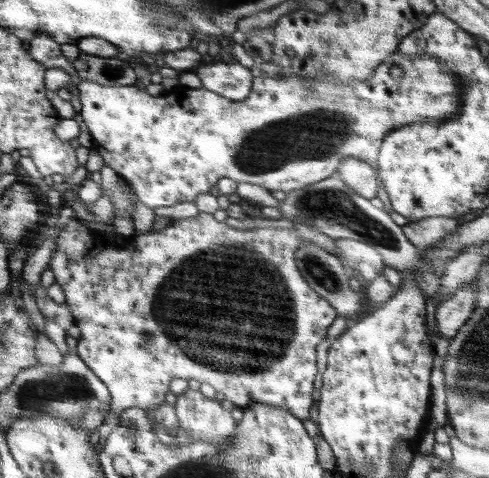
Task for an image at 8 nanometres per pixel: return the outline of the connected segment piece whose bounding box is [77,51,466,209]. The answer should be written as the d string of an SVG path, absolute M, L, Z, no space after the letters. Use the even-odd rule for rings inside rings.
M392 54L386 61L382 63L372 74L371 78L367 81L348 81L346 83L338 80L337 76L332 72L324 72L319 74L318 78L301 78L301 76L292 76L290 78L268 78L261 76L255 78L252 84L252 92L249 98L244 101L232 101L228 98L223 98L222 95L215 94L206 88L194 88L186 90L186 96L178 102L176 108L176 98L174 98L174 91L172 96L148 96L142 92L142 88L134 88L134 84L130 86L102 86L100 83L84 80L78 86L79 92L78 99L82 103L82 111L80 117L83 118L84 124L88 127L92 140L94 140L97 151L104 160L105 166L112 168L128 185L134 189L134 193L138 195L138 199L148 205L150 208L159 206L172 206L182 201L194 201L198 194L208 192L208 188L216 186L218 178L230 178L236 183L246 182L247 184L256 184L270 190L275 194L280 192L286 193L292 190L299 190L310 184L320 182L329 178L332 174L339 171L339 167L346 158L358 158L368 162L371 165L375 164L378 159L379 150L383 146L383 138L386 137L390 130L414 124L414 122L444 122L448 118L452 118L455 114L458 115L462 108L462 92L464 90L464 83L459 76L454 76L452 70L448 69L447 64L441 62L437 56L428 54L420 54L416 58L407 58L404 54ZM392 67L400 67L404 71L404 78L401 80L394 80L390 74Z

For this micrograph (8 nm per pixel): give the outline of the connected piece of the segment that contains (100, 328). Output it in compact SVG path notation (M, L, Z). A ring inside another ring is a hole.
M205 212L198 213L197 216L186 219L173 220L167 227L147 233L134 236L128 241L128 248L124 250L114 250L114 248L98 248L98 238L95 231L84 225L76 216L70 222L64 224L58 235L53 238L56 240L56 249L50 257L48 269L54 272L56 282L60 284L65 294L65 303L70 312L74 315L75 324L81 330L81 337L78 339L77 346L74 348L81 359L107 384L111 392L111 412L108 413L108 422L104 420L103 424L98 426L100 431L99 442L106 442L108 436L114 429L118 429L121 421L120 415L126 409L142 408L154 409L165 402L165 394L168 394L168 385L174 378L184 378L187 381L197 380L200 383L208 383L213 386L217 392L222 392L228 400L241 408L246 408L255 403L276 406L290 410L292 414L300 418L308 419L310 408L314 404L312 392L314 392L314 378L316 378L316 344L326 336L328 326L336 318L336 309L323 296L314 290L307 282L307 279L300 274L298 260L295 254L302 246L308 246L312 243L310 234L299 227L293 227L289 230L284 229L256 229L249 232L235 231L227 223L213 219L213 214ZM202 326L206 334L194 334L194 328ZM218 326L226 330L238 330L242 328L242 334L210 334Z

